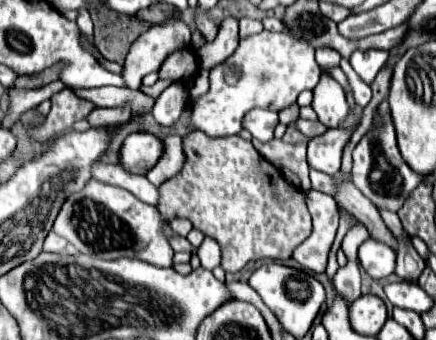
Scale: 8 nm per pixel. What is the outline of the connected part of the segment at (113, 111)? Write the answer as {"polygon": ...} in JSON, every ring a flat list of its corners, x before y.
{"polygon":[[122,104,122,106,116,106,116,108,94,108,86,116,86,120,94,128,100,128,100,126,118,126,118,124,124,124,130,118,130,114,132,114,130,104]]}

